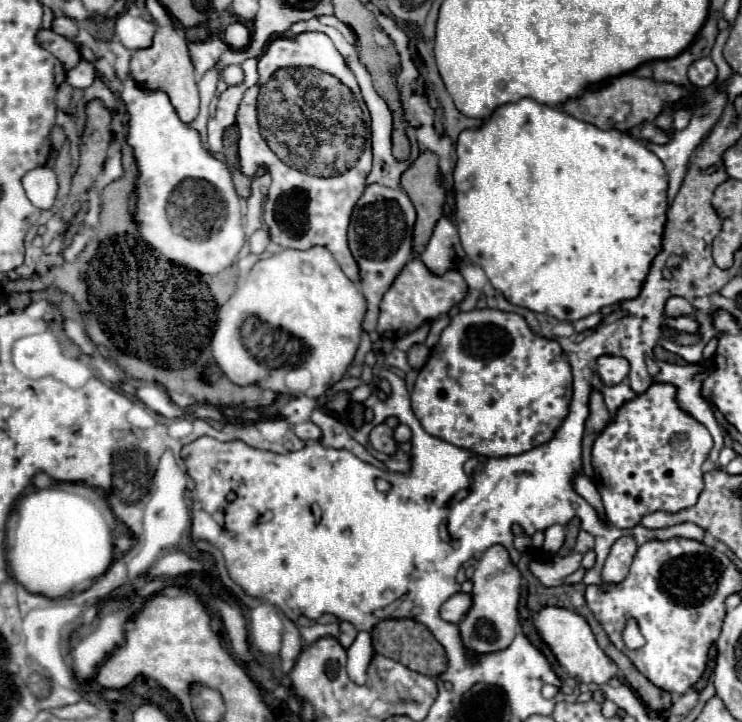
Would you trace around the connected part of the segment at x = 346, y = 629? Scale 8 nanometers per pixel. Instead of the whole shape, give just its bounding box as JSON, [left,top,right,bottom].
[339,622,357,648]

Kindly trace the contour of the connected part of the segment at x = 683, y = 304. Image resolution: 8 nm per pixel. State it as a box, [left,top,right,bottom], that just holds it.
[665,298,695,316]

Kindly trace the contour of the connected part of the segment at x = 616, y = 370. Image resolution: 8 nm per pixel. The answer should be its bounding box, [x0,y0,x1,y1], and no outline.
[597,356,629,386]

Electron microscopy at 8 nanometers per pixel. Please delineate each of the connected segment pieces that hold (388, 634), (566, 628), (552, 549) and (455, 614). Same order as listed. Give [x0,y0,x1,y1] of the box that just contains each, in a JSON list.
[[371,618,447,676],[535,608,619,684],[544,524,565,554],[441,592,473,624]]

